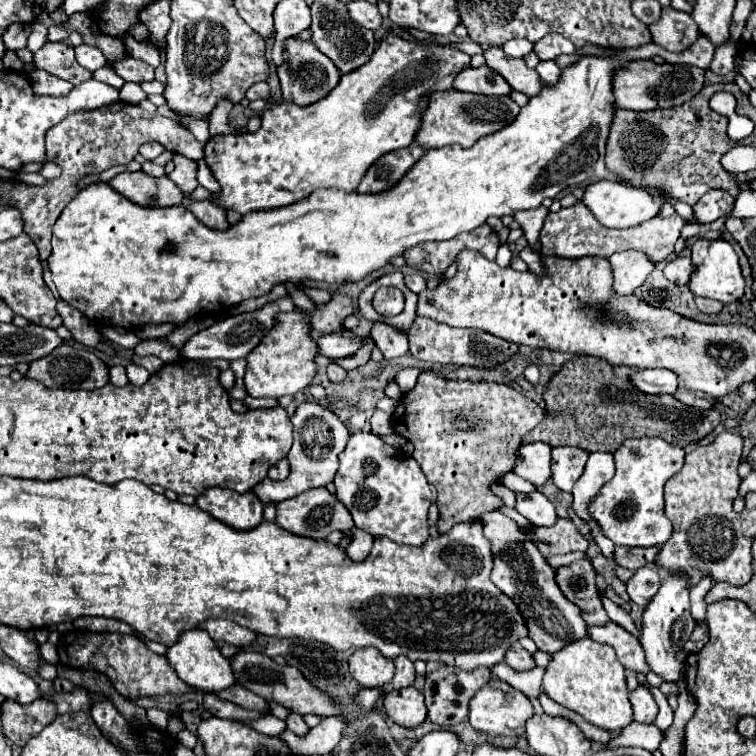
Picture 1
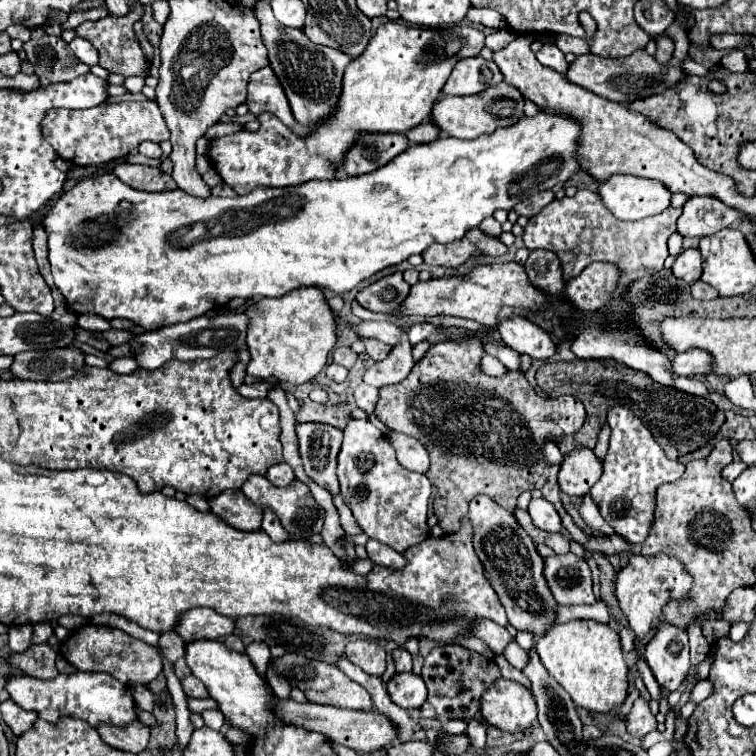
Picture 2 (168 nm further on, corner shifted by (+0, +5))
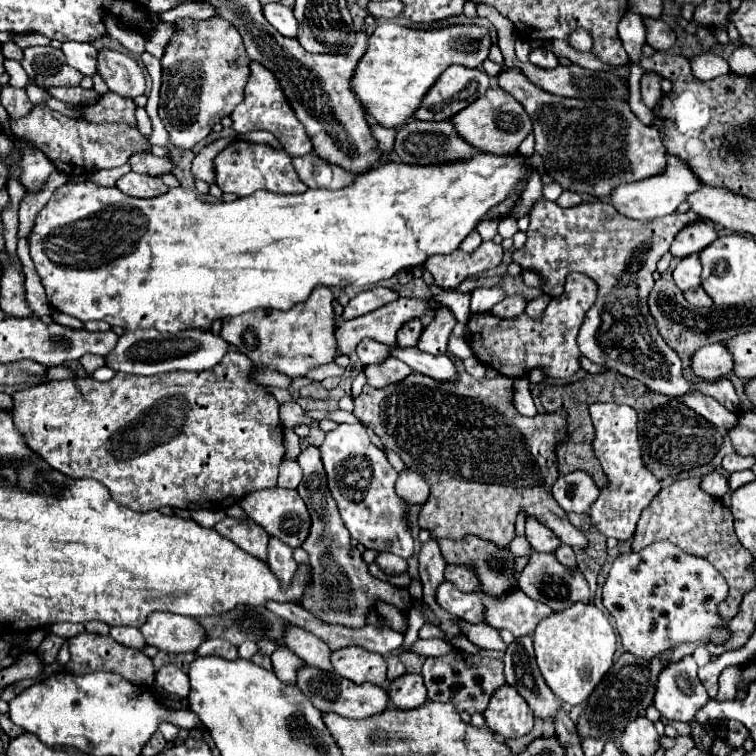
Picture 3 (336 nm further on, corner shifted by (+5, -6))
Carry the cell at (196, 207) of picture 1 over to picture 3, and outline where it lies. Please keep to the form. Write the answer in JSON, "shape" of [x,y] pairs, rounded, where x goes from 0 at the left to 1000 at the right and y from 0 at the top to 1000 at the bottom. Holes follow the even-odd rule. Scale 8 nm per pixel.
{"shape":[[[282,22],[274,28],[237,25],[234,46],[221,60],[213,83],[216,83],[216,112],[213,112],[216,136],[210,139],[210,155],[224,176],[226,192],[231,192],[237,197],[253,197],[255,192],[261,192],[279,176],[279,168],[284,163],[290,163],[292,155],[306,152],[306,147],[321,131],[321,115],[332,97],[321,52],[319,52],[316,41],[292,22]]]}

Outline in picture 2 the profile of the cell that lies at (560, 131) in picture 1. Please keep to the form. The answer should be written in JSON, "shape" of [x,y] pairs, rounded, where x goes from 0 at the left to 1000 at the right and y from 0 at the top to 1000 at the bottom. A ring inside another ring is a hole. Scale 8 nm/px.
{"shape":[[[714,146],[709,153],[698,156],[693,153],[685,159],[685,164],[675,169],[659,169],[659,175],[651,175],[648,180],[632,180],[630,185],[606,185],[606,183],[579,183],[569,190],[548,190],[540,198],[532,201],[532,206],[524,206],[511,220],[505,220],[497,228],[481,230],[481,233],[458,233],[444,238],[410,238],[394,246],[381,249],[339,249],[328,259],[312,259],[312,262],[259,262],[241,251],[228,254],[212,254],[198,257],[188,251],[177,251],[159,241],[148,228],[116,235],[103,241],[93,254],[85,254],[74,270],[69,272],[66,283],[58,288],[58,304],[63,310],[63,344],[69,349],[69,365],[77,384],[85,389],[87,402],[101,415],[130,415],[140,423],[148,421],[167,421],[175,423],[193,437],[209,437],[220,429],[235,429],[254,423],[275,410],[286,410],[299,405],[307,394],[336,394],[336,392],[352,392],[352,394],[370,394],[381,389],[389,381],[399,378],[421,378],[434,381],[442,389],[455,389],[471,381],[479,370],[489,368],[505,354],[521,352],[534,347],[542,336],[556,336],[574,320],[598,320],[611,315],[622,302],[635,299],[635,294],[646,286],[651,286],[656,278],[677,278],[680,270],[701,262],[709,254],[730,251],[735,243],[751,241],[762,228],[767,228],[765,214],[765,196],[767,196],[767,177],[770,164],[765,164],[759,156],[743,153],[743,151],[728,151],[722,146]]]}

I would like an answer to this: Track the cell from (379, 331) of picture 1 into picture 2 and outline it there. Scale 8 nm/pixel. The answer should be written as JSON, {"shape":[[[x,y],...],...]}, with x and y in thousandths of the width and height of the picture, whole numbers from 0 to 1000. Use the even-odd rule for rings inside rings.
{"shape":[[[481,450],[484,455],[484,466],[489,468],[489,474],[495,476],[508,476],[516,468],[516,455],[505,455],[505,452],[492,452],[492,450]]]}

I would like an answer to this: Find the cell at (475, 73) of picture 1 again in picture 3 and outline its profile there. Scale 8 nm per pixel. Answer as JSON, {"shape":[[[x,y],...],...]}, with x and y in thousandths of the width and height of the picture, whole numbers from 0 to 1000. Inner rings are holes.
{"shape":[[[591,89],[567,115],[549,157],[589,160],[623,139],[647,118],[647,99],[620,89]]]}

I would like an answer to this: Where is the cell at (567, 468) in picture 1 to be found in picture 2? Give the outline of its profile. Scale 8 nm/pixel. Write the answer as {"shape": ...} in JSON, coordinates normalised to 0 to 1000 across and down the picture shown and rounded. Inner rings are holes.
{"shape":[[[762,590],[757,598],[746,601],[738,624],[741,648],[751,656],[772,656],[796,630],[796,614],[780,593]]]}

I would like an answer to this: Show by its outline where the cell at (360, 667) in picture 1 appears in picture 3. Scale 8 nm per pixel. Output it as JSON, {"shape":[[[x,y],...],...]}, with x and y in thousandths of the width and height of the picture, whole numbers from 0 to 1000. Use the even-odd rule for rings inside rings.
{"shape":[[[454,856],[438,864],[438,880],[440,888],[467,903],[496,903],[509,906],[512,903],[512,880],[509,869],[493,861],[485,861],[480,856]]]}

